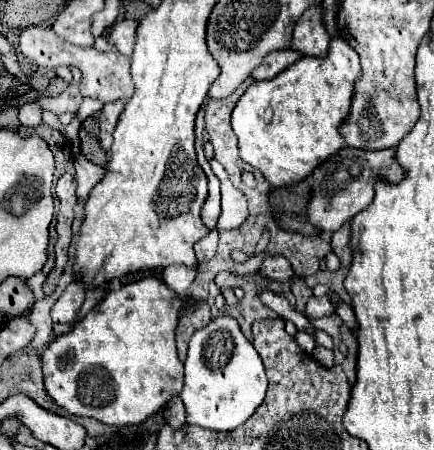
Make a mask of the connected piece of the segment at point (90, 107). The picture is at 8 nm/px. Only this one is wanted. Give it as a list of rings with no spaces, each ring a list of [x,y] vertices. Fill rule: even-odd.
[[[84,99],[82,101],[82,105],[80,105],[80,109],[78,109],[78,121],[80,123],[84,123],[92,113],[96,113],[96,111],[100,111],[102,109],[102,101],[98,101],[98,99]]]

